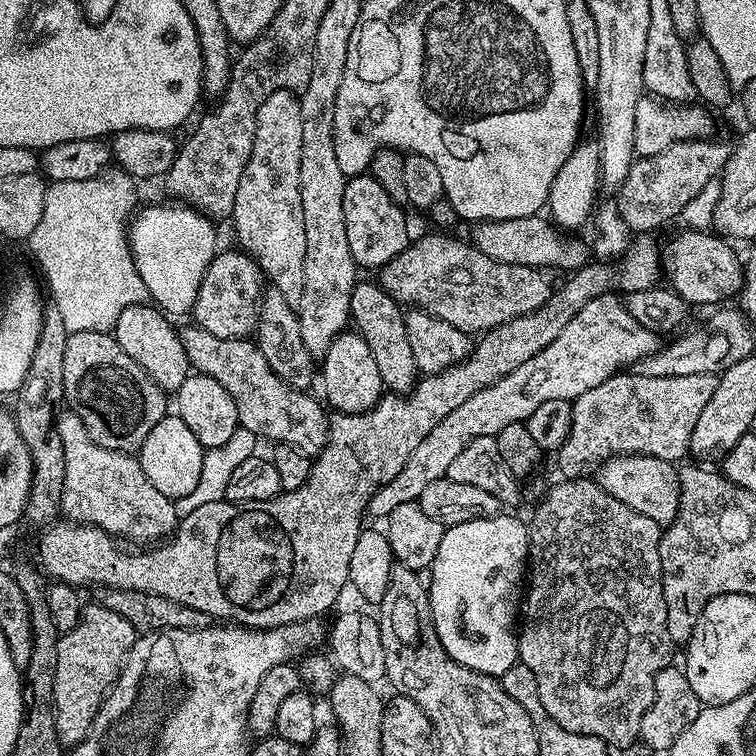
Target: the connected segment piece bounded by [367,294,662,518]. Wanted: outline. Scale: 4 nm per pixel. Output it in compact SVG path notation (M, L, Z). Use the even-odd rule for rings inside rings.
M611 294L594 298L592 302L582 307L578 314L574 315L574 318L567 323L566 330L562 330L562 334L558 334L558 338L554 338L554 342L550 342L550 346L546 346L546 350L534 354L534 358L530 358L530 362L522 362L522 366L518 366L518 370L510 370L510 374L506 374L498 382L494 382L490 386L478 390L478 394L466 398L466 402L462 402L462 406L458 406L458 410L450 410L450 414L446 414L446 418L442 418L442 422L438 422L438 426L434 426L434 430L430 430L430 434L426 434L426 438L422 438L422 442L414 450L414 454L410 454L410 458L406 458L406 466L402 466L402 470L398 470L398 474L394 474L394 478L389 484L383 484L373 494L368 503L367 515L387 518L396 507L419 501L422 490L426 490L426 486L430 486L430 482L447 477L450 462L454 462L454 457L462 454L462 450L466 450L466 446L470 446L470 442L474 442L474 438L496 437L499 432L506 430L506 426L525 422L534 410L542 405L542 402L554 399L576 400L582 394L586 394L586 390L594 390L594 386L602 386L602 382L631 369L632 365L637 364L642 358L654 354L661 347L661 337L655 332L646 330L646 326L642 326L642 322L637 322L626 310L623 299L619 295Z

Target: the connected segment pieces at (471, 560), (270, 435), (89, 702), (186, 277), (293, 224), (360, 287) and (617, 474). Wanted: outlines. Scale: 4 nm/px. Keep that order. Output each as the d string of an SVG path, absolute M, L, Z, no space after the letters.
M501 514L499 516L491 516L490 518L478 518L477 520L462 522L461 524L449 524L445 527L442 534L442 542L438 546L438 558L434 558L431 566L433 570L433 585L428 590L428 601L432 607L434 630L442 642L446 654L450 654L450 658L454 658L454 662L458 662L462 666L470 666L470 670L478 670L482 674L497 678L502 674L506 674L506 670L510 670L510 666L514 666L518 662L518 609L522 604L522 588L520 592L520 583L523 580L525 583L526 569L529 567L529 564L528 524L525 521L520 521L516 516Z
M195 326L183 329L182 339L189 365L199 375L222 382L226 394L234 398L241 428L250 430L261 441L272 440L273 445L294 446L294 450L302 450L302 454L313 458L323 450L328 441L330 419L329 413L324 413L325 405L307 391L289 388L287 382L270 368L256 342L248 338L223 340L210 334L210 330Z
M103 602L83 609L80 621L61 635L58 642L58 670L54 670L52 707L56 710L56 729L61 745L71 746L82 742L98 714L100 704L112 689L124 665L124 659L137 638L134 626L106 610Z
M167 203L141 207L131 217L128 245L132 247L134 266L142 274L142 282L146 282L151 303L169 317L187 317L198 298L202 274L206 274L218 251L217 225L187 204Z
M278 90L258 106L256 115L256 129L254 130L254 150L250 150L250 162L246 162L246 170L242 174L242 182L238 182L238 194L234 194L234 210L230 217L230 224L236 227L236 236L240 239L239 247L255 260L267 283L276 288L292 309L299 309L302 302L302 286L306 271L306 222L302 222L302 190L300 189L300 171L302 170L302 110L297 93Z
M361 279L354 286L354 294L350 300L351 323L355 331L370 346L374 362L378 366L378 374L382 374L385 389L392 394L408 394L416 386L418 373L414 362L414 353L410 347L410 338L406 338L405 309L392 297L379 282L372 284Z
M612 456L600 465L598 482L606 494L618 498L618 502L626 502L630 510L638 510L638 514L654 518L658 525L672 524L678 514L680 470L673 461L657 456Z

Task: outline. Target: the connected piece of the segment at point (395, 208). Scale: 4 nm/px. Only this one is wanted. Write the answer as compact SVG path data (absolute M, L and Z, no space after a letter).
M370 174L351 177L345 183L342 214L346 214L346 239L350 242L350 254L356 265L361 269L373 268L373 270L379 270L409 247L408 220L404 217L404 211L405 209L401 204L394 202L394 198L390 198L390 194L386 194L386 190L382 190L382 182L378 182Z

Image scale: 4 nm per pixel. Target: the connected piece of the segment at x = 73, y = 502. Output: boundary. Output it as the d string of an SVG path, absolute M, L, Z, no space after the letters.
M70 410L57 415L56 429L58 438L62 438L62 454L66 454L66 476L64 489L60 495L60 506L67 519L78 524L93 524L94 527L108 532L124 542L131 542L136 546L148 546L153 542L163 541L176 530L178 517L175 512L174 501L159 490L146 478L139 459L135 455L118 450L110 450L106 446L98 446L94 438L82 426L82 418Z

